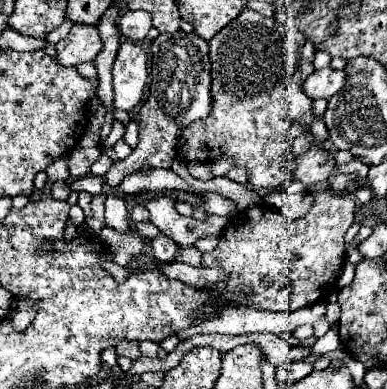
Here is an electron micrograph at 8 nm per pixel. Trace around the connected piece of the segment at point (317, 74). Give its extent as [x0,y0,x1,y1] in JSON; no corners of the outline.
[303,68,345,98]

